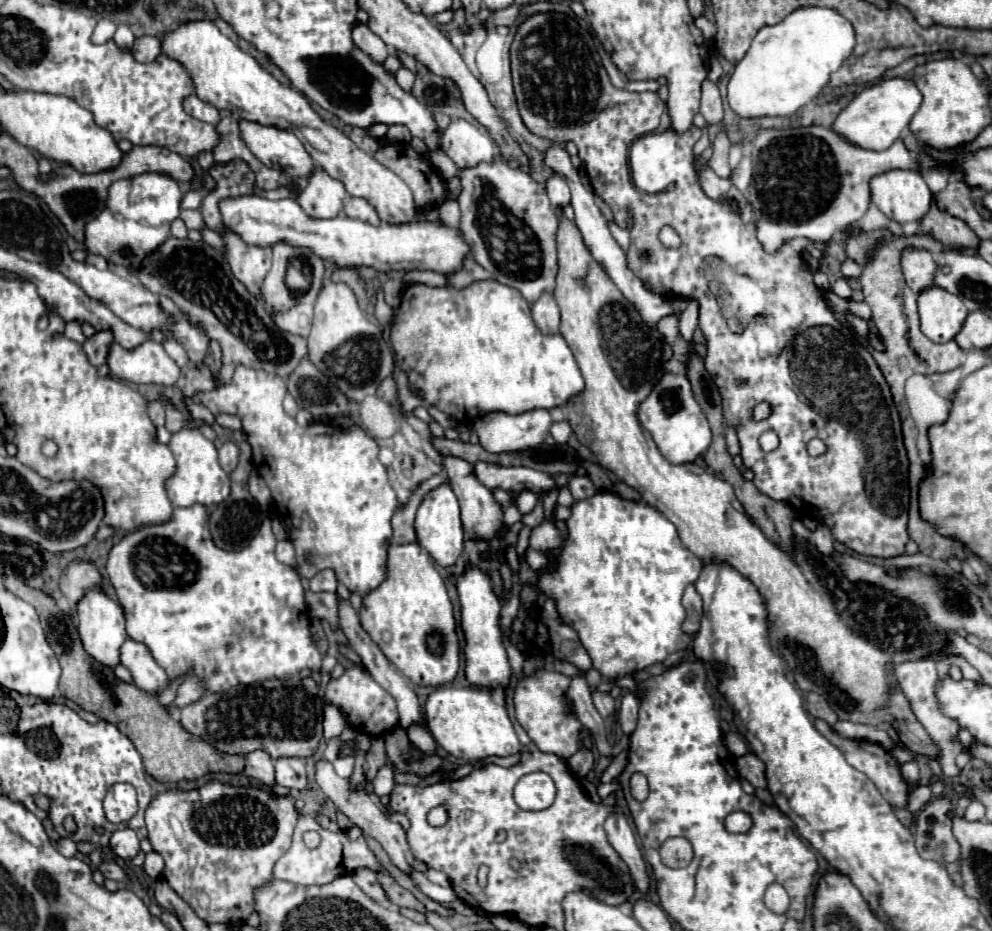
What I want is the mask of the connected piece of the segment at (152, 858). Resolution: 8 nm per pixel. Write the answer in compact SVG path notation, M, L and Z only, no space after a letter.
M150 852L146 854L146 862L144 862L144 872L150 876L150 878L160 878L162 876L162 870L164 870L164 860L158 852Z

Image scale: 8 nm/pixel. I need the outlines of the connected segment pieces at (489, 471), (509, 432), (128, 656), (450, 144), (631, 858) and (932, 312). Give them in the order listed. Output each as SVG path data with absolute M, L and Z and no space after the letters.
M486 462L474 464L474 476L480 484L484 484L488 490L552 490L554 478L548 474L540 474L540 470L532 468L502 468L492 466Z
M534 408L516 416L504 412L484 414L476 420L474 430L488 452L516 452L542 444L550 426L550 412Z
M128 638L120 648L120 664L132 672L134 684L144 692L158 694L168 686L166 670L154 662L146 646L132 642L132 638Z
M452 120L442 134L444 150L454 164L460 166L476 166L476 162L490 162L498 148L494 140L482 132L476 124L468 120Z
M612 812L604 822L606 838L612 844L612 848L620 854L620 858L628 864L630 874L638 886L640 892L648 890L648 874L646 874L646 862L642 858L642 852L636 844L634 832L622 812Z
M930 286L918 296L922 332L932 342L950 342L960 332L968 310L954 294Z

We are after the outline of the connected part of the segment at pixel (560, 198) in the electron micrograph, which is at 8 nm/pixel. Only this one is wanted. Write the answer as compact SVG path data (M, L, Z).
M552 174L548 180L546 180L546 194L552 202L552 208L564 208L568 202L570 202L570 188L566 184L564 178L560 178L560 174Z

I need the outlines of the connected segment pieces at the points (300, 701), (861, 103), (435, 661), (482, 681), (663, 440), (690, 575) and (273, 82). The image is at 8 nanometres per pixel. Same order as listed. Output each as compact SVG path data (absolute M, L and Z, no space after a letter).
M314 678L262 680L246 686L236 686L228 692L206 694L202 700L182 708L180 724L190 734L212 742L212 746L226 754L248 754L248 750L264 750L272 758L310 756L314 754L322 738L322 698L318 696L318 684L314 682Z
M892 78L880 84L866 86L834 120L832 130L854 146L866 150L886 150L900 138L900 132L908 126L916 110L920 108L922 94L916 90L910 78Z
M436 474L420 482L406 504L400 504L392 516L392 538L388 546L384 582L362 596L360 624L380 646L382 654L414 684L446 684L458 672L458 638L452 604L430 554L422 550L414 534L414 516L422 498L444 484L444 476Z
M468 564L462 574L458 574L458 598L462 604L462 630L466 636L466 680L474 688L506 688L512 676L508 656L502 644L502 630L498 626L500 622L500 600L492 590L492 582L486 572L480 568Z
M664 374L662 380L650 392L650 396L640 404L638 420L646 430L650 430L658 450L672 464L694 462L698 456L704 454L704 450L708 450L710 440L712 440L708 420L702 414L698 402L694 400L690 382L684 374L678 374L678 376Z
M598 492L572 504L570 518L566 520L566 536L562 536L556 524L544 520L532 528L530 546L542 552L552 552L560 546L554 570L538 572L538 586L556 602L564 624L578 632L592 666L602 676L618 678L620 674L632 674L650 664L664 662L672 652L690 646L692 638L682 632L686 612L680 600L684 588L698 578L702 560L682 546L674 524L658 508L624 500L614 492Z
M210 20L184 22L162 36L162 52L180 62L182 68L194 82L196 96L218 110L236 112L240 118L248 118L260 124L274 124L284 130L294 132L306 146L308 154L316 164L320 164L328 174L340 178L350 196L366 198L378 212L380 220L388 224L412 222L418 212L412 200L412 192L406 182L392 170L382 166L378 160L362 152L350 138L346 138L338 128L326 124L308 104L304 94L294 88L282 86L274 76L270 76L250 54L242 52L232 40L228 40Z

